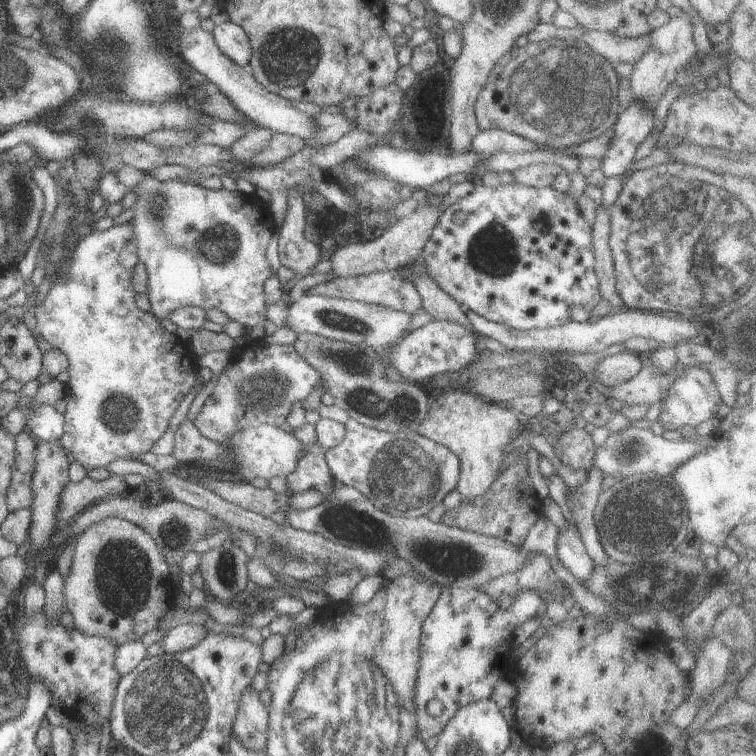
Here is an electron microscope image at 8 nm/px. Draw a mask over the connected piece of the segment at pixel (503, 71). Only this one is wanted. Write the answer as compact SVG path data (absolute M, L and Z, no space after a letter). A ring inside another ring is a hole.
M549 38L521 47L514 45L493 65L477 94L474 105L477 126L480 131L505 130L545 148L567 149L570 145L591 141L615 125L623 107L617 93L618 84L619 78L611 62L595 56L591 48L578 44L575 39Z

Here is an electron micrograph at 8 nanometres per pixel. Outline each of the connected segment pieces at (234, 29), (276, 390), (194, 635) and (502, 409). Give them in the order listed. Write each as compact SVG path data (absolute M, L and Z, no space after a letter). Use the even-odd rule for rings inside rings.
M231 21L213 25L211 30L219 52L232 63L248 69L250 64L251 46L243 28Z
M247 339L241 347L237 347L235 354L230 352L230 359L222 368L218 375L212 375L211 382L213 388L199 412L192 420L195 428L201 436L206 439L215 440L215 442L223 442L231 436L231 432L235 428L247 428L247 426L257 426L261 423L269 423L276 427L286 427L285 417L289 412L289 408L296 402L302 402L314 387L319 387L326 391L323 380L319 378L319 372L315 372L311 368L311 364L303 362L301 358L297 358L293 344L271 344L271 346L261 346L261 339Z
M183 623L171 627L158 642L162 653L173 654L173 652L193 648L205 634L207 634L207 631L204 623Z
M441 389L439 396L428 394L427 416L415 431L451 449L459 457L459 478L456 490L460 498L477 498L495 480L501 470L501 456L505 447L518 438L525 419L515 414L506 403L489 402L481 396L461 390Z

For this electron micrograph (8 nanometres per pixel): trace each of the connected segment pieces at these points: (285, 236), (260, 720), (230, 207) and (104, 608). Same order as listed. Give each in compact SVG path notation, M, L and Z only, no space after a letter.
M285 190L285 217L278 227L277 248L281 266L305 276L320 261L320 252L313 242L305 239L305 198L301 196L295 190Z
M251 682L243 688L237 700L237 712L233 720L233 734L239 744L249 750L264 750L269 720L269 705L259 701L259 694L252 689Z
M151 176L132 187L127 190L131 190L137 199L125 209L125 218L131 226L138 261L145 266L150 314L167 319L168 312L189 305L205 311L217 308L229 321L249 329L263 320L267 314L263 282L269 276L275 276L265 260L265 248L275 230L268 202L255 194L245 195L222 187L218 190L207 189L195 183L159 181Z
M109 516L89 526L75 538L71 566L67 576L63 577L63 608L73 618L73 629L83 636L109 638L117 647L131 640L140 640L145 632L158 628L163 612L171 609L168 568L150 534L137 524Z

